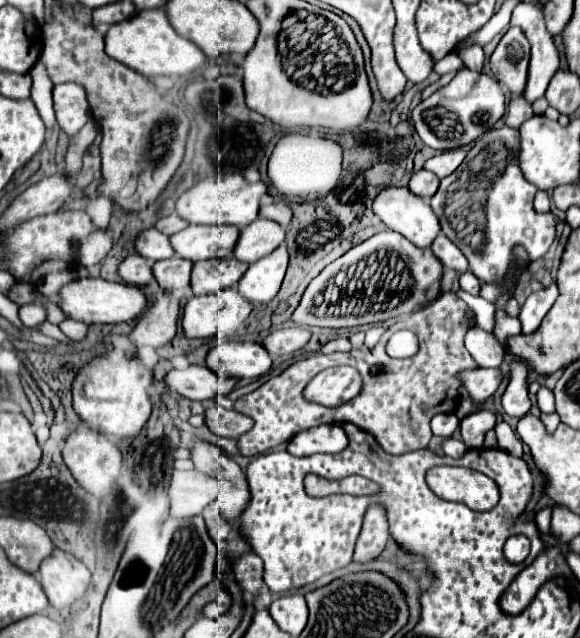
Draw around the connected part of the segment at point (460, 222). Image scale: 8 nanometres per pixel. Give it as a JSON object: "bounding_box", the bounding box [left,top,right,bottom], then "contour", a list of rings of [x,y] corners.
{"bounding_box":[432,128,556,282],"contour":[[[500,128],[486,132],[480,142],[472,146],[462,166],[454,174],[440,180],[440,188],[432,198],[432,210],[440,220],[442,232],[452,242],[456,242],[460,250],[464,250],[464,256],[470,262],[470,270],[480,282],[504,280],[506,272],[512,268],[512,248],[516,244],[524,244],[530,260],[536,260],[546,254],[556,236],[554,216],[538,214],[532,206],[538,188],[526,182],[522,170],[518,168],[518,146],[520,140],[516,130]]]}

